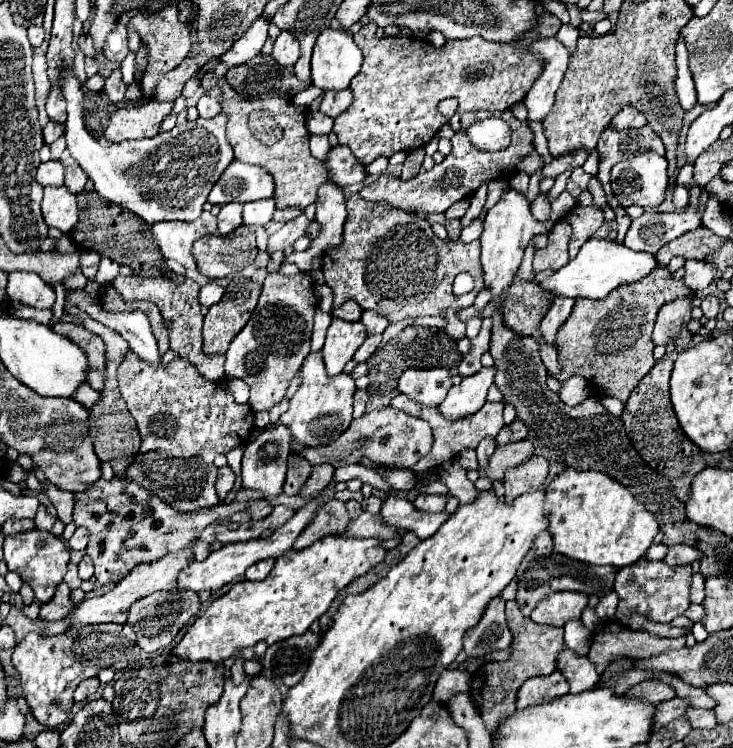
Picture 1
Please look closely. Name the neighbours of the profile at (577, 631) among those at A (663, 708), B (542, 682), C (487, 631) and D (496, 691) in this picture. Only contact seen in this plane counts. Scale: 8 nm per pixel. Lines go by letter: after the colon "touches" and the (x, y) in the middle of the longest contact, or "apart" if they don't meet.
A: apart
B: apart
C: apart
D: touches (563, 636)

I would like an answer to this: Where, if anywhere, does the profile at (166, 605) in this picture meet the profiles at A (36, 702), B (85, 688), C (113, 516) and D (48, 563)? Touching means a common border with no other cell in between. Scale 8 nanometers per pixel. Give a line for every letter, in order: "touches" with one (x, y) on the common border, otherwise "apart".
A: touches (136, 637)
B: apart
C: apart
D: apart

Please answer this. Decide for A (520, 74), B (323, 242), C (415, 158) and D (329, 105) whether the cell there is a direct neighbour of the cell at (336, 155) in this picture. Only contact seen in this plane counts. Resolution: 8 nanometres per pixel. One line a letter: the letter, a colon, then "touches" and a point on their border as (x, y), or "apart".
A: touches (352, 153)
B: touches (335, 182)
C: apart
D: apart

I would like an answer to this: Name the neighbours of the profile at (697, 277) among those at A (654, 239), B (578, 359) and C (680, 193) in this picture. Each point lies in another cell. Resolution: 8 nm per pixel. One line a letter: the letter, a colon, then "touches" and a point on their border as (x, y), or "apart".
A: apart
B: touches (687, 286)
C: apart

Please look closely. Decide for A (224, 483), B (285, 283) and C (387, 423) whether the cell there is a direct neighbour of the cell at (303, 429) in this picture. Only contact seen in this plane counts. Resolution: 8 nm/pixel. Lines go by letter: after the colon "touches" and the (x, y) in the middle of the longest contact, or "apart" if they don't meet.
A: apart
B: touches (303, 361)
C: touches (332, 441)

